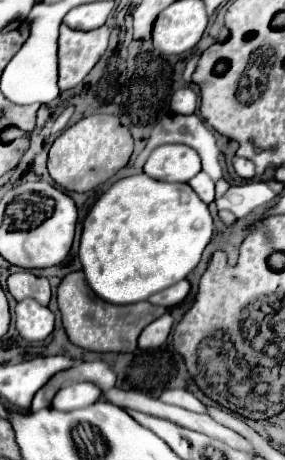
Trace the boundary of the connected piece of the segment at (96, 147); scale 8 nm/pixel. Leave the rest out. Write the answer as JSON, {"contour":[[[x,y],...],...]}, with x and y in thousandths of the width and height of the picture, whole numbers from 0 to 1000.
{"contour":[[[319,248],[284,257],[270,270],[235,278],[179,317],[172,330],[172,378],[228,413],[312,417],[404,383],[467,330],[467,300],[453,278],[418,265],[418,252]]]}

